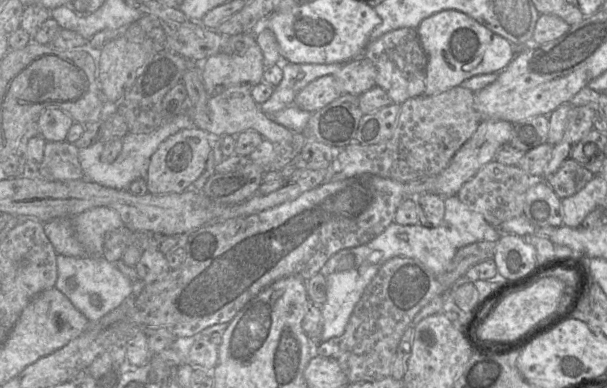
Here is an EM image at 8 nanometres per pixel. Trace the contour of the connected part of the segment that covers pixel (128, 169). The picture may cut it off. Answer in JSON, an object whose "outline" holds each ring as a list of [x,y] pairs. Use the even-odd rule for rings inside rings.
{"outline":[[[187,97],[181,107],[181,115],[177,115],[172,120],[162,124],[162,126],[151,133],[134,134],[128,132],[122,138],[122,149],[119,155],[111,163],[106,163],[101,160],[101,153],[104,148],[103,141],[98,141],[90,145],[89,147],[79,149],[78,159],[83,170],[84,179],[97,183],[101,186],[117,190],[129,190],[129,185],[131,184],[131,182],[138,178],[146,178],[151,156],[155,153],[159,145],[165,139],[182,129],[190,129],[195,127],[195,124],[190,119],[190,117],[186,115],[186,111],[190,107],[192,107],[192,105],[193,104],[191,100],[189,99],[189,97]]]}

